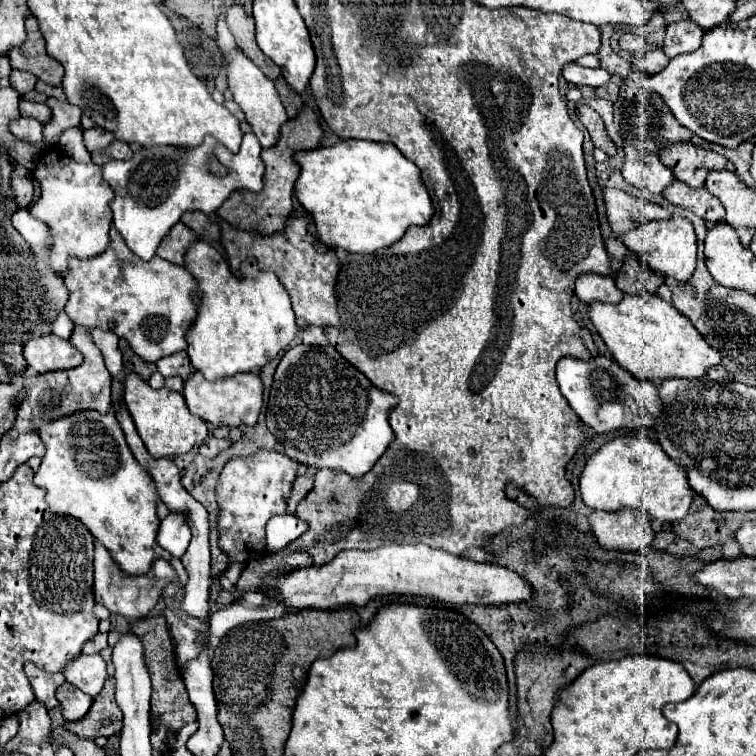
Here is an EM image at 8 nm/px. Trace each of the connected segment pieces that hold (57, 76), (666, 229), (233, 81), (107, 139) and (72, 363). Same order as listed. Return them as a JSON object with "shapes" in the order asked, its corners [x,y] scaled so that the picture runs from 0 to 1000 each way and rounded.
{"shapes":[[[[34,21],[34,45],[34,56],[11,69],[16,90],[42,95],[50,106],[66,114],[79,114],[85,90],[61,69],[61,56],[50,40],[50,29],[45,21]]],[[[892,286],[889,291],[881,291],[881,294],[852,296],[847,302],[839,302],[836,307],[828,307],[823,312],[823,320],[847,341],[852,354],[876,362],[878,368],[886,365],[897,376],[913,373],[921,354],[921,310],[913,291]]],[[[310,63],[302,74],[302,90],[299,90],[299,101],[302,101],[302,116],[310,127],[310,135],[320,143],[325,161],[331,164],[333,175],[339,177],[339,183],[344,185],[347,196],[357,196],[365,190],[368,177],[370,177],[370,167],[381,159],[378,146],[370,135],[368,122],[362,119],[362,108],[357,103],[352,103],[347,98],[347,93],[328,77],[323,74],[315,63]]],[[[119,169],[119,172],[111,172],[111,190],[116,196],[116,201],[127,201],[127,198],[138,198],[140,193],[146,193],[151,188],[151,177],[148,175],[140,175],[138,169]]],[[[71,442],[40,450],[32,458],[32,474],[45,492],[93,489],[108,481],[108,468],[93,452]]]]}

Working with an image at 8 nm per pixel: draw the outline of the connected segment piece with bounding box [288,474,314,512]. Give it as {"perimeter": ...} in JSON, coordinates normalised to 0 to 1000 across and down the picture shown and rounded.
{"perimeter":[[[402,627],[402,630],[394,630],[392,638],[389,638],[389,646],[386,646],[386,653],[381,659],[381,677],[392,677],[392,669],[394,664],[407,653],[407,648],[413,646],[415,640],[415,627]]]}

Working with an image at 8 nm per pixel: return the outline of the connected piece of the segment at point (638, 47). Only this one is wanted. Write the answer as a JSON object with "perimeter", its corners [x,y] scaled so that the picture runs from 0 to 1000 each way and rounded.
{"perimeter":[[[831,42],[831,45],[823,45],[823,48],[820,48],[820,61],[823,61],[823,66],[828,66],[828,69],[844,71],[844,69],[849,69],[849,66],[854,63],[854,53],[852,53],[849,48],[844,48],[844,45]]]}

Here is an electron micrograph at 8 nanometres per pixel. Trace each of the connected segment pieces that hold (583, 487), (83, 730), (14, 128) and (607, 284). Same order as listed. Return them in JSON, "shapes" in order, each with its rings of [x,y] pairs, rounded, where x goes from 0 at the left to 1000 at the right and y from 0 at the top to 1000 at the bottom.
{"shapes":[[[[817,577],[796,587],[767,627],[767,656],[778,672],[815,677],[820,672],[854,675],[865,690],[892,690],[910,680],[918,651],[905,619],[889,614],[873,587],[854,577]]],[[[140,897],[135,915],[124,923],[116,944],[101,955],[85,955],[85,963],[103,976],[148,974],[161,966],[161,942],[151,926],[151,897]]],[[[24,156],[24,159],[16,159],[11,172],[26,183],[26,185],[34,185],[34,188],[42,188],[42,190],[58,190],[58,167],[56,161],[45,159],[45,156]]],[[[767,362],[762,370],[762,392],[772,402],[783,402],[786,397],[804,399],[804,402],[817,402],[823,397],[823,386],[815,381],[810,365],[796,365],[796,362]]]]}

